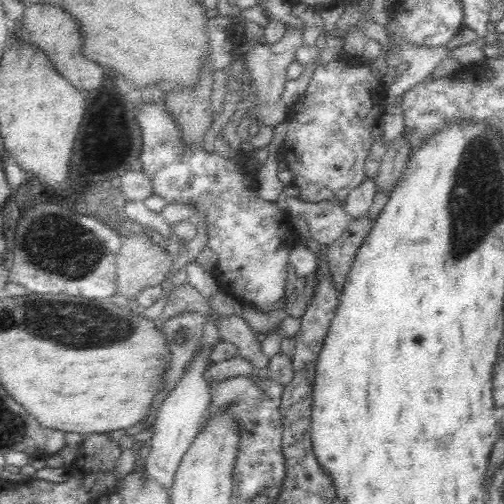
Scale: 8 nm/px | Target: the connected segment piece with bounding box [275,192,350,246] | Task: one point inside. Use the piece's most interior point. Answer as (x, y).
(327, 220)

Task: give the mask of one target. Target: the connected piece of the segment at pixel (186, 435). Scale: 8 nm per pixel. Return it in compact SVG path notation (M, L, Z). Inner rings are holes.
M200 340L194 354L190 356L190 360L185 364L185 370L180 381L157 408L152 432L147 436L151 448L149 455L142 464L144 472L168 492L172 488L172 482L174 482L180 460L194 442L211 401L210 384L204 379L204 372L210 368L212 361L208 359L208 356L213 348L214 346L203 346L203 342Z

